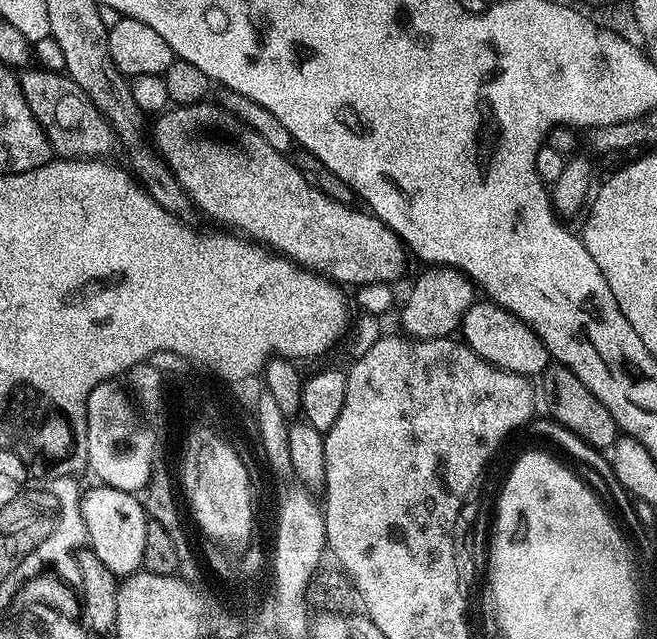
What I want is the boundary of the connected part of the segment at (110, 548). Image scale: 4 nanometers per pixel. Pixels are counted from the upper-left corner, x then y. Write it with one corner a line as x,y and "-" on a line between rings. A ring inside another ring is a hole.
107,486
95,487
89,492
87,489
80,500
90,549
117,578
141,571
144,562
142,550
146,550
146,526
150,517
140,505
139,495

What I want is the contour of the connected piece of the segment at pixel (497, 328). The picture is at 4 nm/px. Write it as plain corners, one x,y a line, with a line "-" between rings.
473,302
460,322
458,332
463,343
495,368
519,376
539,377
544,369
549,367
550,357
546,346
534,334
534,330
526,326
517,316
507,312
505,308
499,308
491,302
480,303

